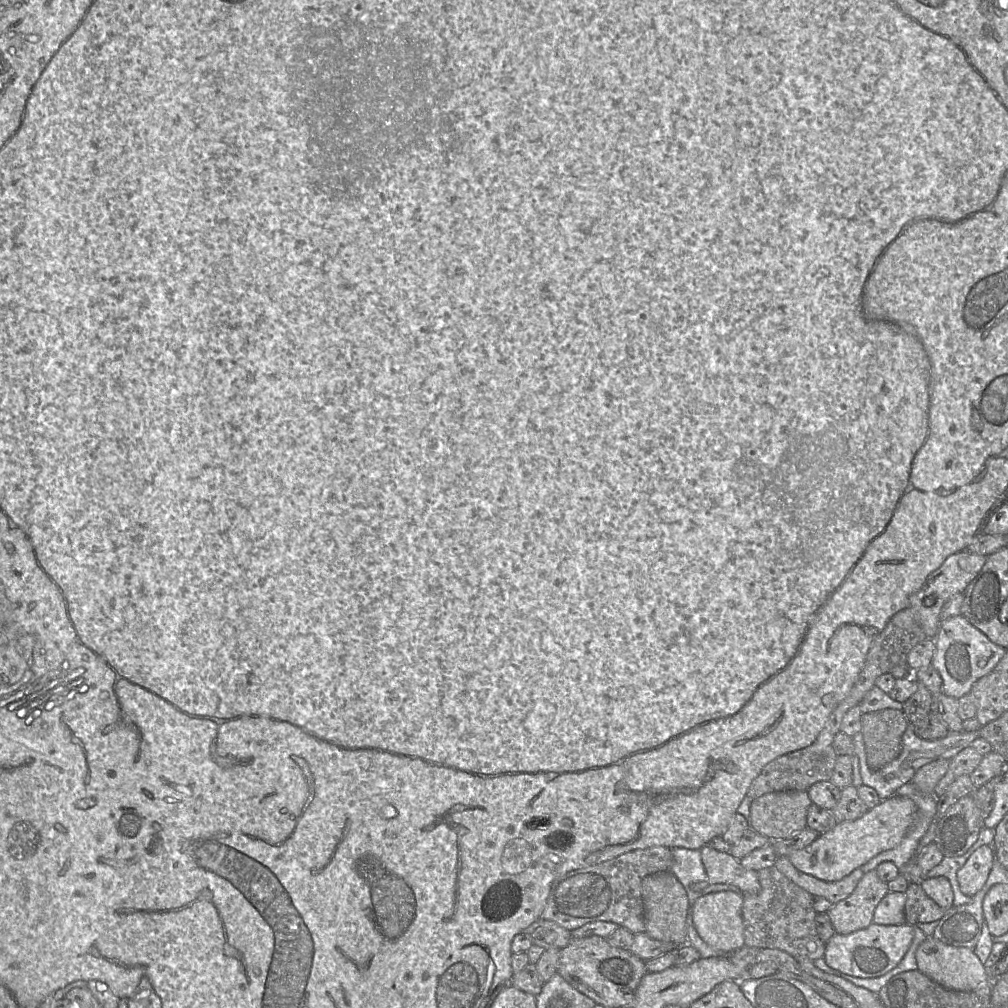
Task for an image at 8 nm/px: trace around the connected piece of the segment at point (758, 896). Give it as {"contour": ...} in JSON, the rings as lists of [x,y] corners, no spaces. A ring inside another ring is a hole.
{"contour":[[[774,865],[759,870],[758,876],[759,891],[744,894],[742,918],[745,946],[779,949],[793,957],[806,957],[812,961],[824,957],[826,942],[819,938],[816,930],[814,897]]]}

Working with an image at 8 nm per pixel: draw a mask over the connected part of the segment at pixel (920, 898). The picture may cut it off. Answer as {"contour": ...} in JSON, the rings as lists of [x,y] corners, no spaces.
{"contour":[[[910,882],[905,895],[905,919],[911,925],[938,922],[945,914],[945,910],[928,897],[920,883]]]}

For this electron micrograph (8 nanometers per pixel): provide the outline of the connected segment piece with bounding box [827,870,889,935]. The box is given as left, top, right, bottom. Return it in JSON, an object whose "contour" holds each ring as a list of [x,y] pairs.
{"contour":[[[876,870],[864,873],[854,891],[827,911],[835,933],[845,935],[869,926],[873,922],[875,908],[888,892],[887,882],[878,877]]]}

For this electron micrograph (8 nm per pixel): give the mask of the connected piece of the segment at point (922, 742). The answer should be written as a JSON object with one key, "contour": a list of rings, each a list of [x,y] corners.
{"contour":[[[908,723],[907,729],[902,737],[902,749],[899,756],[882,769],[875,771],[868,766],[863,735],[861,732],[853,736],[854,754],[859,758],[860,774],[863,784],[874,788],[880,799],[884,800],[894,795],[898,788],[910,782],[916,771],[922,766],[938,759],[952,759],[962,749],[971,746],[971,743],[978,737],[979,731],[973,730],[970,732],[949,732],[949,734],[944,738],[926,740],[917,736],[914,732],[914,726]]]}

